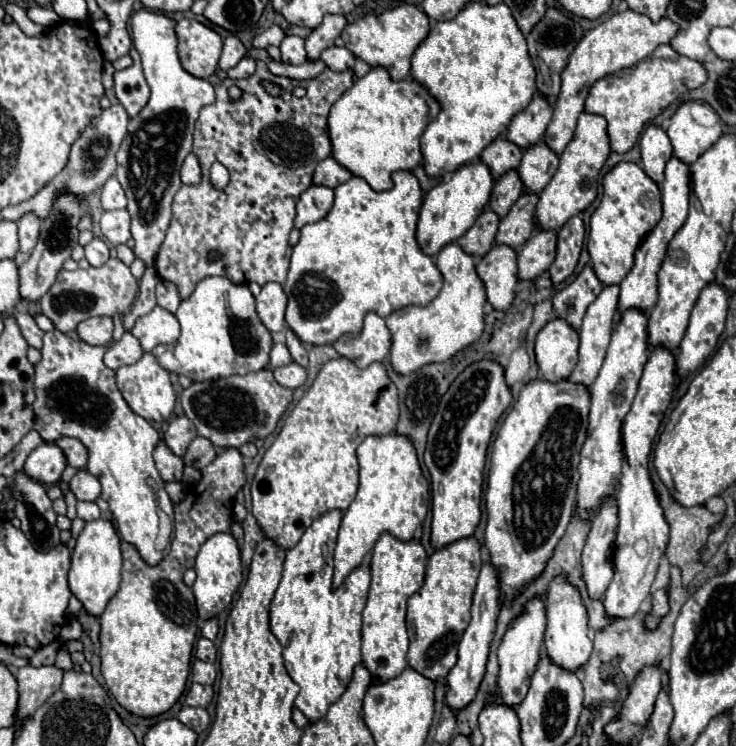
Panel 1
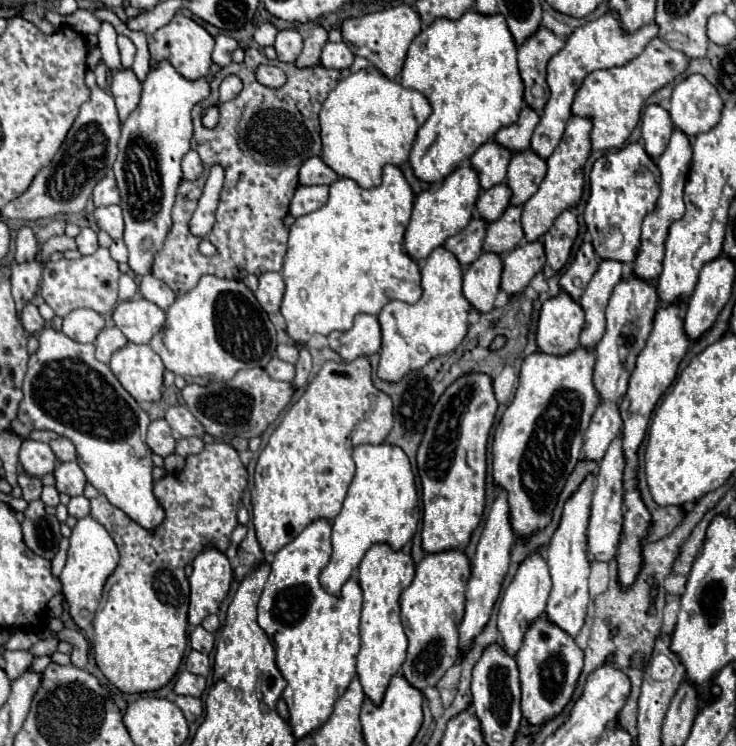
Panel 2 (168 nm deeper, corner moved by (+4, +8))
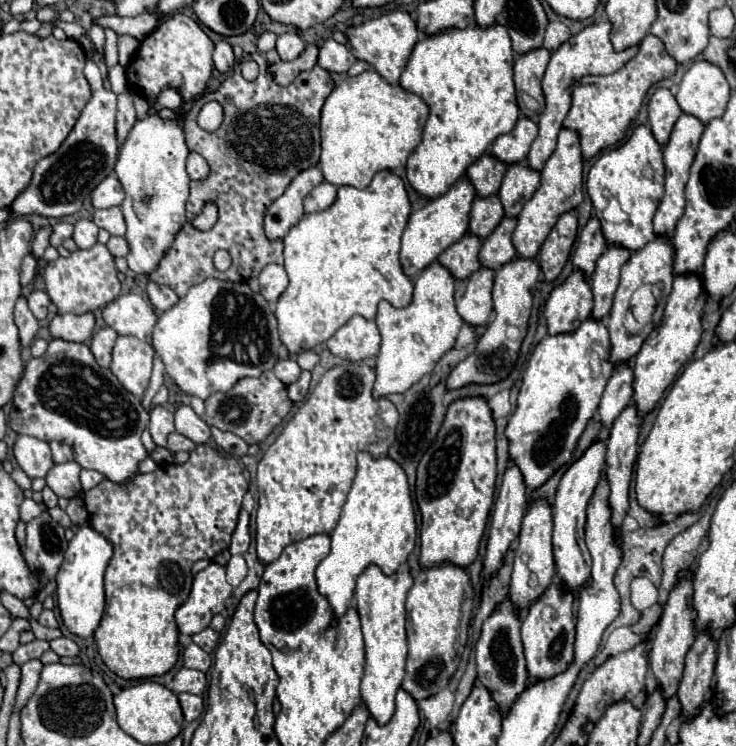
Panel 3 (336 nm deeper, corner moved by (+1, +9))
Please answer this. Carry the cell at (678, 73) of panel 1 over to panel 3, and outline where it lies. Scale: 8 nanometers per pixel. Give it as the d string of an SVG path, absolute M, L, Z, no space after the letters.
M647 34L635 58L631 58L621 70L609 76L585 76L581 78L571 92L571 110L563 122L563 128L575 130L581 140L581 154L585 160L593 158L601 150L615 146L623 136L633 118L639 114L643 98L651 84L671 78L675 74L677 62L667 56L663 42L651 34Z

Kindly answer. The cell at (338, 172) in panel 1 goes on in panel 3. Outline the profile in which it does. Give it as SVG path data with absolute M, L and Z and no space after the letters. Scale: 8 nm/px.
M317 166L303 170L299 176L293 178L289 188L269 206L265 214L263 228L269 240L281 240L303 218L305 196L323 180L325 178Z

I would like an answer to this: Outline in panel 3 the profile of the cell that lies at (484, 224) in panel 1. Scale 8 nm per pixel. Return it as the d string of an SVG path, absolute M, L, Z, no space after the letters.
M465 234L459 242L451 244L451 248L447 248L437 260L451 272L455 280L463 280L481 268L479 248L481 240L473 234Z

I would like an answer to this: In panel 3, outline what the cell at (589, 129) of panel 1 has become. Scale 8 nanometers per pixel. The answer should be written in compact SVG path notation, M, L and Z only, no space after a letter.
M563 128L557 138L557 148L551 158L545 162L541 170L541 186L533 194L533 198L523 206L521 214L517 216L517 228L513 232L513 246L519 258L535 258L539 248L551 228L555 226L557 218L565 212L571 212L583 200L583 158L579 146L579 134L575 130Z

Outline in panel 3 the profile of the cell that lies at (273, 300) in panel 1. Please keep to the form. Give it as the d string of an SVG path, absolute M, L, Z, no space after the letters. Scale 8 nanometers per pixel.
M267 264L261 274L259 274L259 284L261 284L261 294L269 302L277 302L277 298L285 292L289 278L283 266L279 264Z

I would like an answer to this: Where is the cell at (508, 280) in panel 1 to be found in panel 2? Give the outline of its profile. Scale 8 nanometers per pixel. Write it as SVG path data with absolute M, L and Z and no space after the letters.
M482 253L464 273L464 297L480 313L488 313L494 307L494 299L500 293L502 259L498 253Z

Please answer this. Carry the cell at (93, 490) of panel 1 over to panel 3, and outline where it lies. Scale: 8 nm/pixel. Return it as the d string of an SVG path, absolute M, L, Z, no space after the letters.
M65 462L65 464L55 464L45 480L47 480L47 486L57 494L57 496L63 496L63 498L73 498L81 492L81 482L79 482L79 472L81 472L81 466L77 462Z

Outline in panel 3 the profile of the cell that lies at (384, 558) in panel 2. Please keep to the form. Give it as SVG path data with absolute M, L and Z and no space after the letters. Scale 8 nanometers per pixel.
M371 564L359 578L355 588L355 608L361 618L361 630L365 636L365 676L361 682L361 698L371 718L383 726L395 712L395 692L405 676L407 638L405 638L405 598L413 584L411 574L397 572L385 576L375 564Z

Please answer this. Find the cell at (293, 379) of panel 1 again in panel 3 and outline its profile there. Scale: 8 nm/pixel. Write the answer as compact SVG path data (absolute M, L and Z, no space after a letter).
M287 358L287 360L279 360L279 362L275 364L273 372L275 372L275 376L277 376L283 384L293 384L293 382L299 378L301 368L299 368L299 364L297 364L295 360Z

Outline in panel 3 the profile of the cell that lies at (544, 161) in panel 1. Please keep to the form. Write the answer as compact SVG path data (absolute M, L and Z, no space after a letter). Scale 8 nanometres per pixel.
M525 164L507 166L505 178L499 188L499 200L505 210L505 218L517 218L523 210L523 204L533 196L539 188L539 172L531 170Z

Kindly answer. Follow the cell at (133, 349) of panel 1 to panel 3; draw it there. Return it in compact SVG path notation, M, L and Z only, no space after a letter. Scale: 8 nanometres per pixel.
M103 328L91 340L89 348L91 348L95 360L99 362L99 366L103 366L103 368L107 368L111 364L111 350L113 350L115 338L117 338L117 332L113 328Z

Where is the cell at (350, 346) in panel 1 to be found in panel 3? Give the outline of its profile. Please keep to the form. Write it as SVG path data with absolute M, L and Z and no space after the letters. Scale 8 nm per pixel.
M353 316L327 340L327 348L331 354L343 360L367 360L379 352L379 330L375 328L373 320Z

